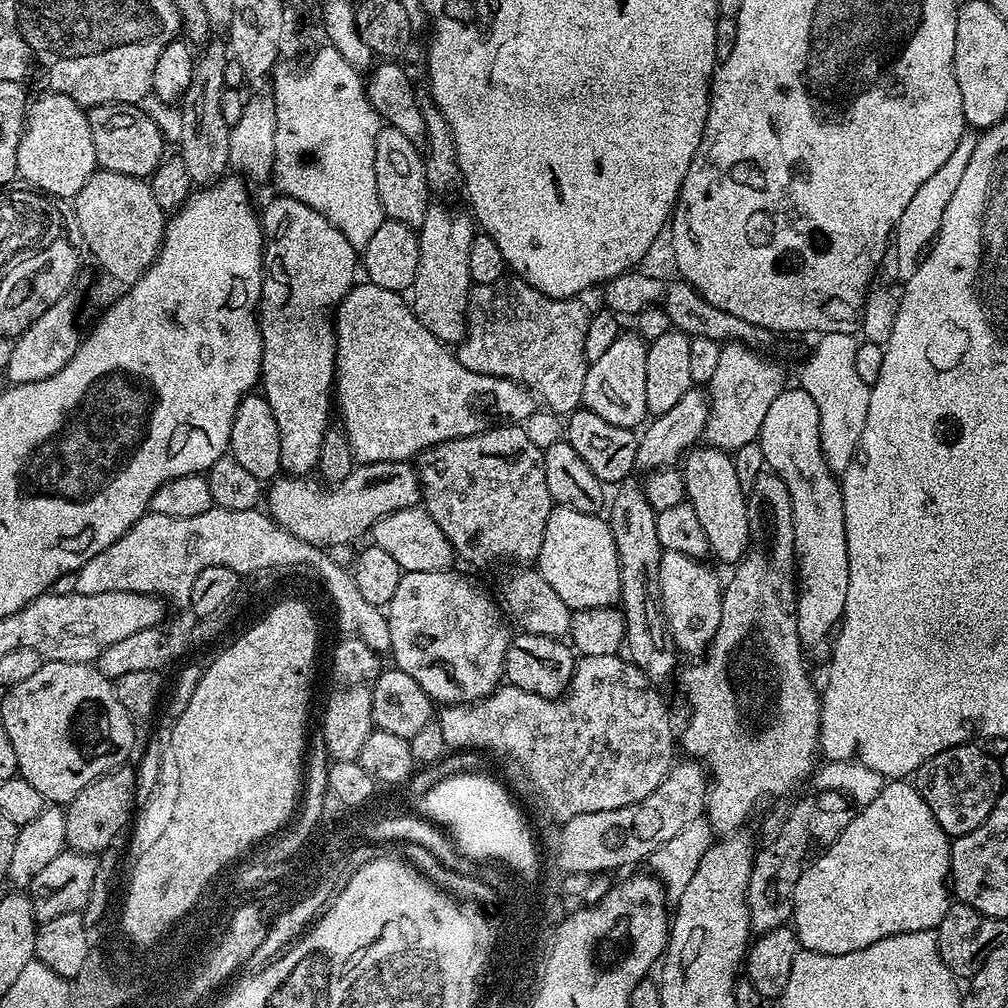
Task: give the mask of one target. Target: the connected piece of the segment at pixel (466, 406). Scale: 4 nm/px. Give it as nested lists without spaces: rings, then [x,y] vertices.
[[[357,282],[352,285],[352,289],[345,294],[344,299],[336,306],[334,313],[334,327],[336,329],[336,375],[334,377],[334,408],[340,411],[339,427],[343,428],[348,435],[350,450],[353,457],[360,464],[373,464],[374,462],[390,462],[391,460],[411,461],[419,457],[420,453],[427,448],[435,448],[442,442],[462,438],[463,436],[473,436],[479,432],[485,432],[489,426],[497,422],[507,422],[512,426],[523,425],[524,421],[530,418],[533,412],[537,411],[538,401],[535,396],[526,388],[521,388],[512,380],[504,376],[487,376],[478,374],[474,370],[466,370],[462,362],[456,359],[455,355],[446,347],[443,340],[439,340],[412,312],[411,303],[401,293],[394,290],[382,290],[382,286],[371,282]]]

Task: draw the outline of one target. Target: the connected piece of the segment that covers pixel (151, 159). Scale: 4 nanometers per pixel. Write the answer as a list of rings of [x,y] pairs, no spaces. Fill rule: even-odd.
[[[99,104],[96,108],[87,109],[86,115],[90,126],[90,138],[94,138],[96,162],[103,171],[141,178],[151,177],[166,155],[166,143],[158,126],[143,113],[139,104]]]

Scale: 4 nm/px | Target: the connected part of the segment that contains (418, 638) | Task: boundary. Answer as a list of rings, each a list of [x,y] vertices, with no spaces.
[[[410,571],[403,573],[395,590],[394,598],[391,599],[386,615],[388,617],[388,625],[391,632],[391,655],[394,654],[395,665],[409,674],[424,690],[431,699],[438,704],[451,706],[454,704],[471,704],[479,700],[483,700],[492,692],[495,692],[501,685],[504,678],[504,662],[505,654],[508,652],[508,645],[511,643],[511,633],[508,632],[507,621],[504,619],[501,607],[500,610],[495,602],[480,588],[473,584],[464,576],[454,574],[455,571]]]

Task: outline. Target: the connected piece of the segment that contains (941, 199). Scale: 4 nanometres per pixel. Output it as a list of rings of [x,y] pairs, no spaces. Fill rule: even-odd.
[[[966,132],[959,139],[953,154],[950,154],[946,162],[918,188],[917,193],[910,200],[910,204],[902,212],[901,218],[896,223],[892,239],[892,245],[896,247],[898,253],[899,281],[906,282],[914,276],[914,270],[917,269],[918,263],[923,257],[923,250],[935,239],[936,232],[941,228],[942,216],[958,187],[958,178],[962,178],[963,171],[969,165],[970,155],[974,152],[977,139],[975,133]]]

